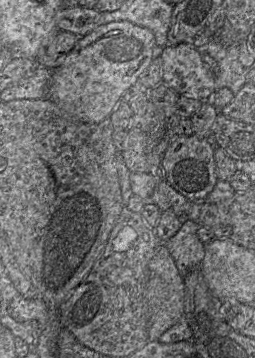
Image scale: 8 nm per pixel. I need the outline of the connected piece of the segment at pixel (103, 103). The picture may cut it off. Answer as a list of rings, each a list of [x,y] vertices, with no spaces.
[[[130,21],[103,24],[81,37],[64,63],[53,69],[48,98],[72,119],[99,123],[109,118],[126,91],[153,59],[154,34]]]

